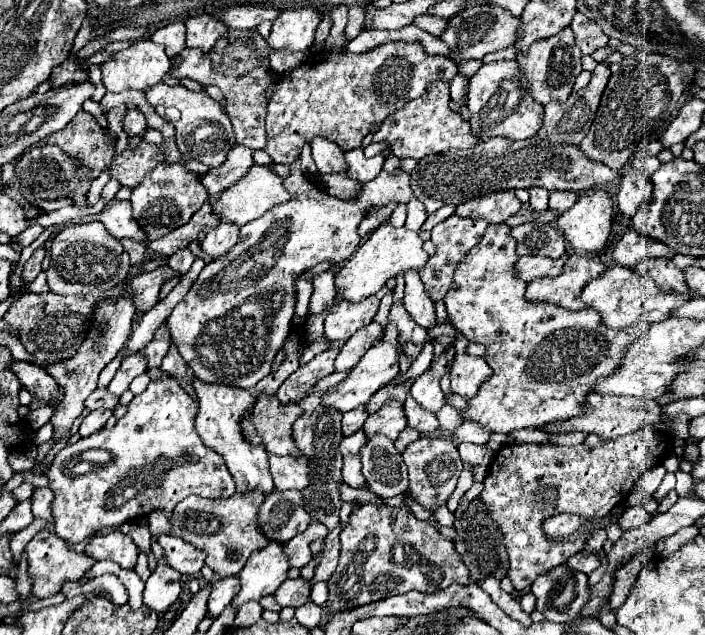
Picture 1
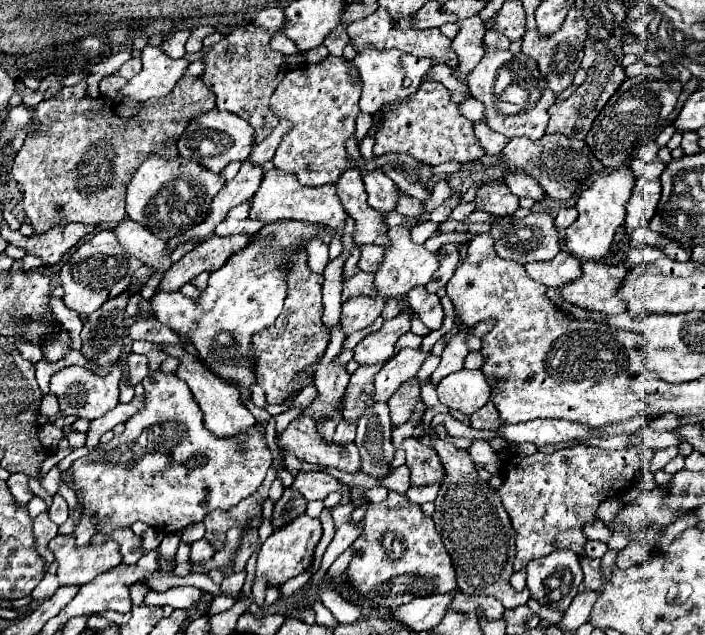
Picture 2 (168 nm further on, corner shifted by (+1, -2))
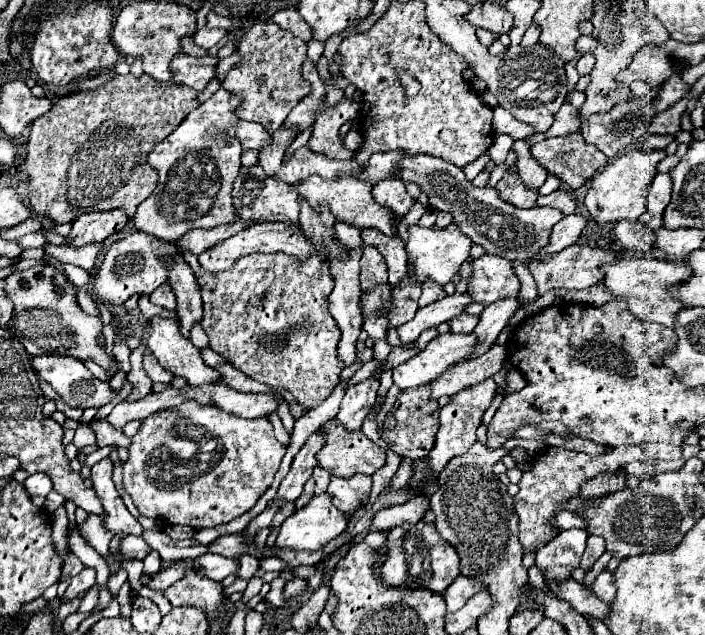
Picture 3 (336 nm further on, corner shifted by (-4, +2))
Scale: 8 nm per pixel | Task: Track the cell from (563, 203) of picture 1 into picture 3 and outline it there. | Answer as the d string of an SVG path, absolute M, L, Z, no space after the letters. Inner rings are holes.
M582 214L564 216L564 218L556 224L556 228L552 228L552 238L550 238L548 248L544 248L544 252L540 252L540 256L536 256L536 258L532 258L532 260L542 260L544 256L548 256L548 254L552 254L552 252L560 252L560 250L564 250L566 246L574 244L586 224L588 224L588 220L586 220Z

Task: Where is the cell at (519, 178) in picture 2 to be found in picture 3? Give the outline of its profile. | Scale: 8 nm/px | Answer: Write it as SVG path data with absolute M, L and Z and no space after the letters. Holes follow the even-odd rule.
M516 140L516 142L512 144L512 152L518 156L514 168L516 168L518 176L524 180L524 186L526 186L526 188L532 188L532 190L538 190L538 188L544 184L548 172L544 170L544 166L540 166L540 164L532 158L532 154L530 154L530 144L526 144L524 140Z

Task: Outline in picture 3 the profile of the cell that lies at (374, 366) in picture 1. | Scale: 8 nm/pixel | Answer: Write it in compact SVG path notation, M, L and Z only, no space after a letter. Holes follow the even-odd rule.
M440 334L432 338L420 354L394 368L394 384L402 390L428 384L450 364L466 360L474 340L472 334Z

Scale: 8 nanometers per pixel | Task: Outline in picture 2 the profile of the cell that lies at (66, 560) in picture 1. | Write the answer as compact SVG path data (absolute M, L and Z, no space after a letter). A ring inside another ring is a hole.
M57 534L49 542L49 550L55 554L59 564L57 574L61 584L87 584L95 580L95 576L121 564L119 544L113 540L77 546L75 536Z

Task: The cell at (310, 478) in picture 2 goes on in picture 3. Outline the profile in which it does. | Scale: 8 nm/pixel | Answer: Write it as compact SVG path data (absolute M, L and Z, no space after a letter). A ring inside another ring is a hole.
M356 474L350 478L338 478L332 476L328 484L328 494L332 498L332 504L338 510L358 510L360 504L368 498L372 490L372 478L364 474Z

